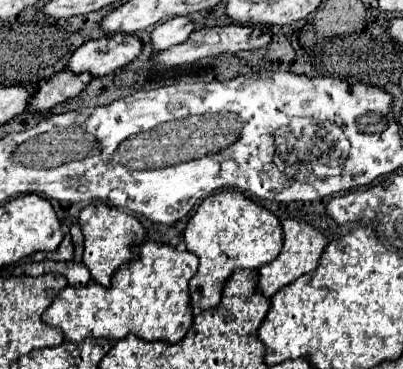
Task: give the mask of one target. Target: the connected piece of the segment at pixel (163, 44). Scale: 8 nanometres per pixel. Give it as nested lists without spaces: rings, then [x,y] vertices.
[[[177,16],[177,18],[169,18],[161,24],[157,24],[151,32],[151,44],[153,50],[165,50],[173,44],[179,44],[183,40],[189,38],[189,34],[193,32],[195,24],[185,18],[185,16]]]

